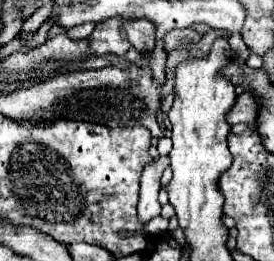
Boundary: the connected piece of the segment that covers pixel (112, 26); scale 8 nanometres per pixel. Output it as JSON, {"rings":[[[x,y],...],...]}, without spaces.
{"rings":[[[111,17],[105,19],[101,23],[95,25],[95,31],[89,37],[89,45],[91,45],[91,53],[93,55],[117,55],[123,57],[133,45],[129,43],[129,39],[125,37],[125,29],[123,23],[127,19],[121,17]]]}

